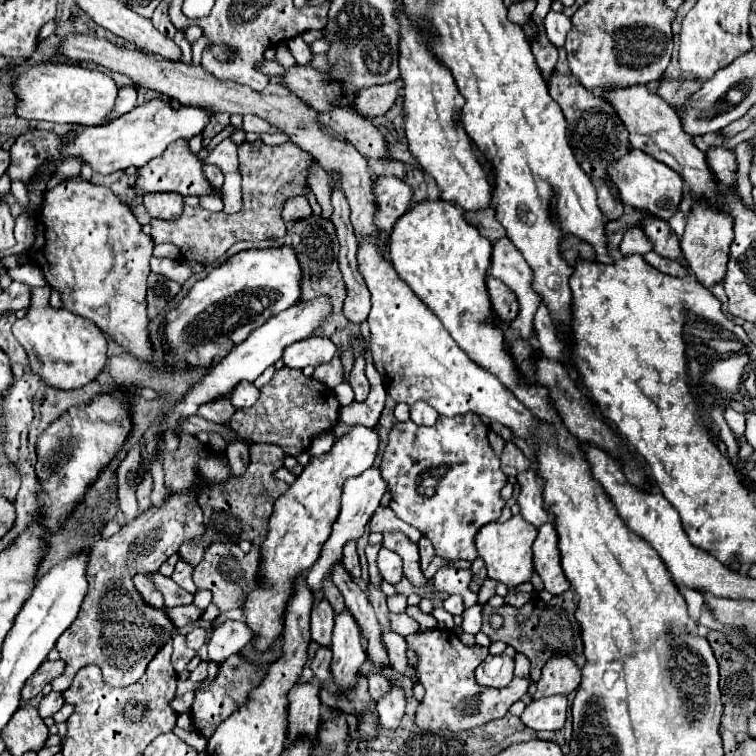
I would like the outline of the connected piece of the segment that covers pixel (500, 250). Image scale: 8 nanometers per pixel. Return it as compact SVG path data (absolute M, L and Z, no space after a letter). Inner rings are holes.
M508 237L500 239L494 245L494 261L492 261L492 269L490 273L504 281L508 285L508 289L512 289L512 293L516 293L520 311L516 315L516 319L510 323L512 329L516 329L520 333L522 339L530 341L532 337L532 317L542 301L540 293L536 293L532 289L532 269L526 265L522 253L508 241Z

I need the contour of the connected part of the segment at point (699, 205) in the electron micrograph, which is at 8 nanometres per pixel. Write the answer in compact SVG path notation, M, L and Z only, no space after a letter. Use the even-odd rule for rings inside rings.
M694 201L692 213L690 213L688 221L686 221L684 237L680 239L680 245L682 245L682 253L684 253L684 259L686 259L686 263L690 267L690 271L694 271L696 279L706 289L710 289L712 285L720 283L726 277L728 247L730 247L732 239L734 239L732 219L726 217L724 213L720 213L718 209L712 209L708 205L704 205L704 201Z

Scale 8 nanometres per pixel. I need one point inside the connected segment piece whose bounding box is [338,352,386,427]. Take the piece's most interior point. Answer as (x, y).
(366, 413)

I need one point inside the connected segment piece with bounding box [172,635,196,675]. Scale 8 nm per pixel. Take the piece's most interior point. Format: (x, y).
(181, 657)

